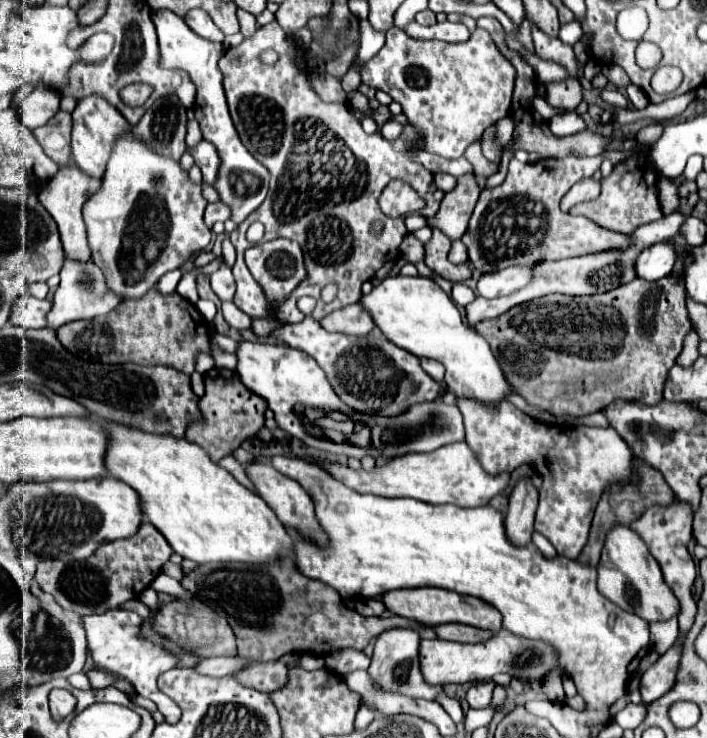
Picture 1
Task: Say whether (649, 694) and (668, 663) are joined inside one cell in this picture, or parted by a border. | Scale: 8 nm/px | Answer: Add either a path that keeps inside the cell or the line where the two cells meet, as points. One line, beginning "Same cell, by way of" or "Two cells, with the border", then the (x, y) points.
Same cell, by way of (664, 680)

